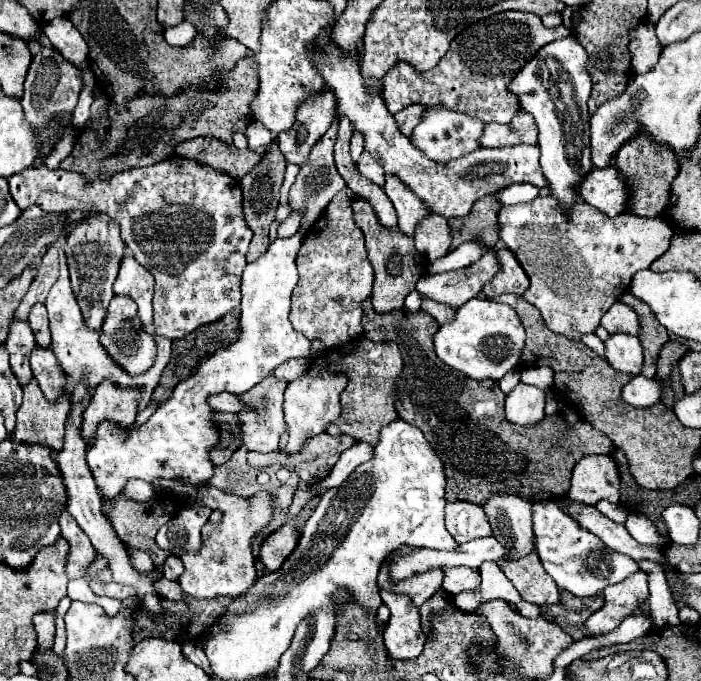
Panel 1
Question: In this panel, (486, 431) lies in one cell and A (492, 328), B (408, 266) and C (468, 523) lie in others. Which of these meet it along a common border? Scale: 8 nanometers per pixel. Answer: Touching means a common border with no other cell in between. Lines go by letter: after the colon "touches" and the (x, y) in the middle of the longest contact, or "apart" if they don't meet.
A: touches (452, 367)
B: touches (384, 311)
C: touches (465, 501)

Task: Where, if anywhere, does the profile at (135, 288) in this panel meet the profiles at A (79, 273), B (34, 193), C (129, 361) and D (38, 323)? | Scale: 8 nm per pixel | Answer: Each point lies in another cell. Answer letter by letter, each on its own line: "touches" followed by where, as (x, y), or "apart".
A: touches (117, 276)
B: touches (154, 285)
C: touches (137, 309)
D: apart

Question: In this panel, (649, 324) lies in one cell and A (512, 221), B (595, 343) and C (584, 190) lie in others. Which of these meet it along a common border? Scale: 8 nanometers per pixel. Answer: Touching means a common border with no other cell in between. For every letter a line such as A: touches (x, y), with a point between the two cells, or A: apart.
A: touches (621, 292)
B: apart
C: apart

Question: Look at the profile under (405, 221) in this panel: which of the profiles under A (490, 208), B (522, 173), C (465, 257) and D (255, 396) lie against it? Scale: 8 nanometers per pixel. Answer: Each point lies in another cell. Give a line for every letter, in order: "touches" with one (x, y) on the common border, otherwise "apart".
A: apart
B: touches (410, 190)
C: apart
D: apart

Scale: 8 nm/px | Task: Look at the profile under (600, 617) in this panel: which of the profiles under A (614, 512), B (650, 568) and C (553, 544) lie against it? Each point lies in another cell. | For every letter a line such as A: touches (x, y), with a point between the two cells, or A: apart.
A: apart
B: touches (647, 583)
C: touches (619, 582)

